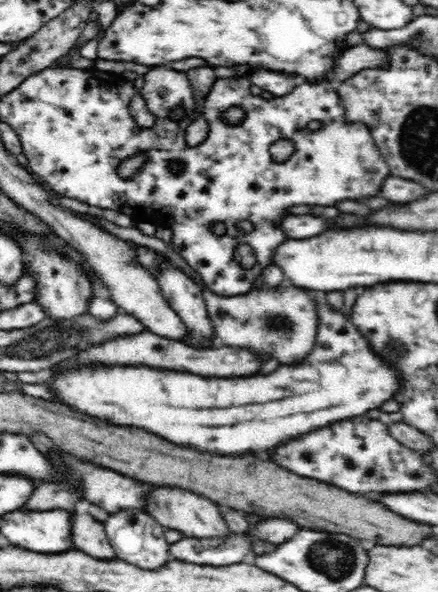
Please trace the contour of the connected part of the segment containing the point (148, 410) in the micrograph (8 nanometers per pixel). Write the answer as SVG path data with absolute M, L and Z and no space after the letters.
M320 304L318 308L318 317L320 320L318 326L318 333L316 338L316 346L312 349L312 352L308 354L306 360L302 362L304 366L312 366L316 372L318 372L318 380L288 380L288 376L292 376L290 372L294 368L288 368L286 372L286 365L280 365L278 369L268 375L250 375L249 377L204 377L202 375L196 375L186 373L183 371L172 370L160 370L150 368L148 366L114 366L104 367L99 365L96 367L83 367L78 369L71 369L70 371L54 370L52 373L44 373L41 375L41 379L48 387L50 391L54 393L54 401L58 403L64 403L72 409L80 409L80 413L86 413L92 417L98 417L98 419L104 419L108 423L122 426L136 426L136 428L144 428L144 430L150 430L150 432L156 432L160 434L162 438L168 438L176 444L184 444L184 446L196 446L200 450L208 450L208 452L214 452L214 454L242 454L242 452L252 452L252 454L258 454L262 456L262 452L274 448L276 444L286 444L290 440L296 440L308 432L316 432L320 430L320 427L331 425L352 417L364 416L364 413L368 410L374 410L374 408L382 408L383 402L393 399L393 394L399 389L402 375L392 367L388 365L388 362L382 360L369 345L368 341L364 339L362 333L352 325L351 319L344 317L342 312L333 310L328 304Z

